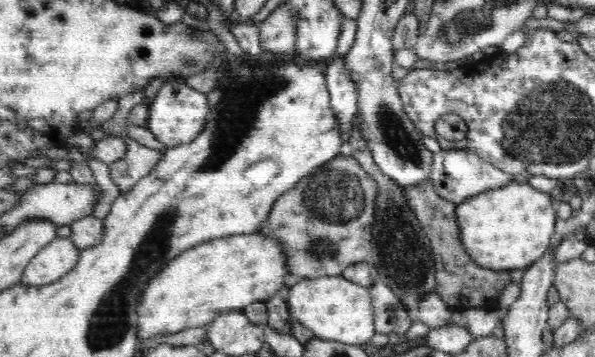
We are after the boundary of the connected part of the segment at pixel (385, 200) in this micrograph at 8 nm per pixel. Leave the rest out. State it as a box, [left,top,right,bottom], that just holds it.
[340,117,436,317]

